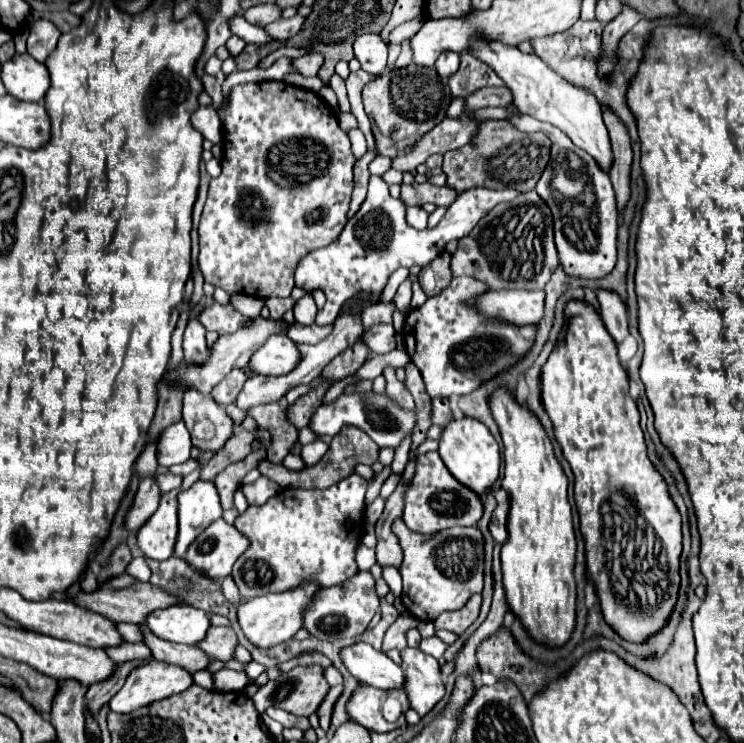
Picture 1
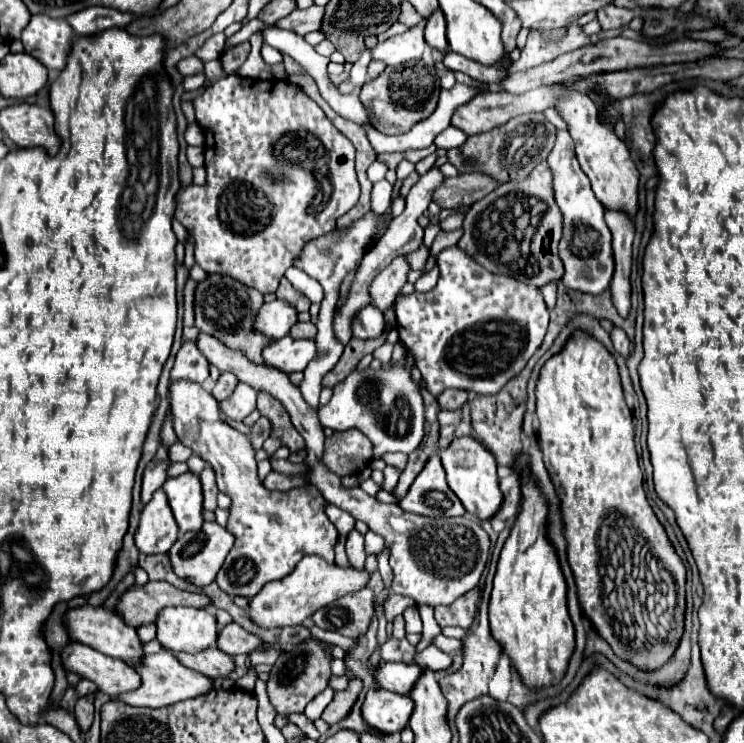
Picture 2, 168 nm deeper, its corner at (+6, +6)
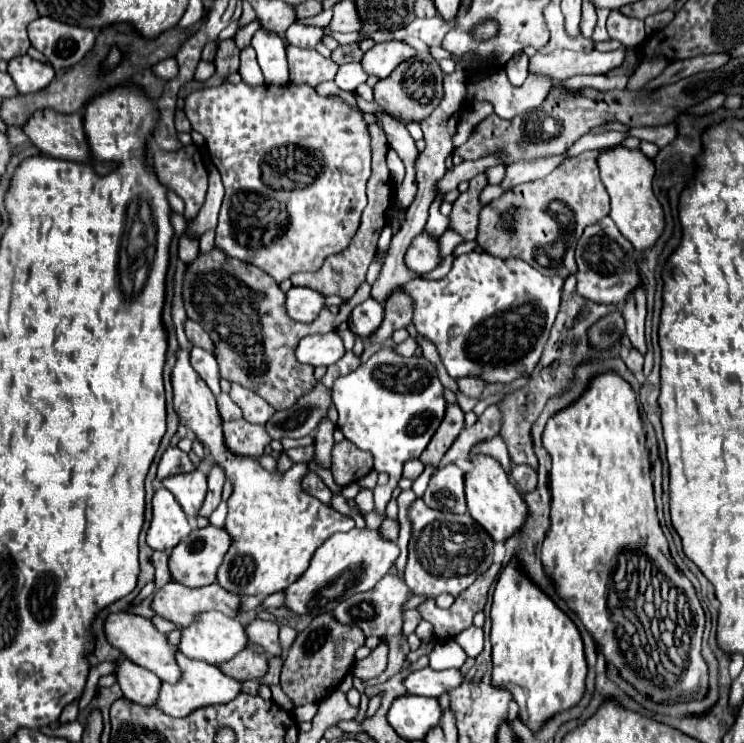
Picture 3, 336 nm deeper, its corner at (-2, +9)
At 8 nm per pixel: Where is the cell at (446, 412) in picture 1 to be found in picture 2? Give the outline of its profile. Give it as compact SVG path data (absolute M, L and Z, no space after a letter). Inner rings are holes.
M445 390L437 396L437 404L441 410L457 410L467 402L467 392L463 390Z

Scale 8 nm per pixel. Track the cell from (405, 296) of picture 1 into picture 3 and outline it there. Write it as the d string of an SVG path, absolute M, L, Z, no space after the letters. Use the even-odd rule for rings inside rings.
M445 231L443 235L441 235L441 239L439 239L439 245L441 245L441 257L447 257L447 255L451 255L453 251L455 251L455 247L457 245L461 245L461 243L465 243L465 239L459 235L459 233L455 233L455 231Z

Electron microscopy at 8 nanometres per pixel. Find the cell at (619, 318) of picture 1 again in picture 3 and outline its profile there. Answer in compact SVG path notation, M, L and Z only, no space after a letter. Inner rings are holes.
M631 349L629 355L627 355L627 359L625 359L625 365L627 365L627 369L629 369L633 375L641 373L641 371L643 371L643 355L639 355L639 351Z

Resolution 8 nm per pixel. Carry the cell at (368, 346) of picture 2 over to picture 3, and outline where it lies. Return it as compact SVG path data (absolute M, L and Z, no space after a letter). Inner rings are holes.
M395 291L391 299L385 303L385 319L381 327L375 331L379 339L389 341L395 329L405 329L413 319L413 299L405 291Z

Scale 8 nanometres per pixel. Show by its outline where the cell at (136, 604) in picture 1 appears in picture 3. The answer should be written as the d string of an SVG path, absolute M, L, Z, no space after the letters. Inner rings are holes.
M171 581L161 587L153 599L153 609L157 611L157 615L173 621L177 627L191 625L197 615L207 611L221 611L229 617L237 617L239 605L241 597L225 591L217 583L191 589Z

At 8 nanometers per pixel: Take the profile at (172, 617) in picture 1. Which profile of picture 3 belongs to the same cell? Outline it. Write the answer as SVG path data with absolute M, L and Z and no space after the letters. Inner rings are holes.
M219 611L199 615L199 619L183 629L179 651L189 659L199 659L209 665L231 661L247 647L245 627L239 619L227 619Z

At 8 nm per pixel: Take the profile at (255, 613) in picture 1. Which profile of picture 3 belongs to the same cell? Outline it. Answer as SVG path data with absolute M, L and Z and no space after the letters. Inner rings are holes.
M355 527L347 533L335 533L315 551L309 569L285 589L287 607L299 615L311 617L331 613L341 601L349 599L351 595L371 591L381 581L381 577L389 573L397 557L397 541L383 539L377 529Z

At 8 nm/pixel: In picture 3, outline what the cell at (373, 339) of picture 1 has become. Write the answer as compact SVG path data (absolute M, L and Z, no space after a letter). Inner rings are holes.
M367 299L365 303L357 305L349 315L349 329L357 333L359 337L371 335L383 321L383 305L379 305L375 299Z

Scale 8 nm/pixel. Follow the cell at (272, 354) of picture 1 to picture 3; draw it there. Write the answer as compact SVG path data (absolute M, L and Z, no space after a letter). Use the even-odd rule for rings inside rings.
M325 333L325 335L307 335L299 341L297 347L297 359L299 363L309 365L333 365L345 355L343 339L337 333Z

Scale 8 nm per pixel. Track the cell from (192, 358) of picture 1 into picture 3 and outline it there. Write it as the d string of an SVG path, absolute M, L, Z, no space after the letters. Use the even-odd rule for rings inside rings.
M193 347L191 349L191 365L193 369L203 377L203 381L209 385L209 389L213 391L215 397L221 395L221 387L219 387L219 365L217 365L217 359L199 349L199 347Z

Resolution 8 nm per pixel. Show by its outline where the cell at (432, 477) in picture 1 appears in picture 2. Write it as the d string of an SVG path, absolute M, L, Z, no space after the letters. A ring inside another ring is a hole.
M437 454L427 460L425 468L419 472L419 476L411 484L407 496L399 502L399 506L405 512L413 512L429 518L465 514L463 504L455 496L455 492L447 486L443 466Z

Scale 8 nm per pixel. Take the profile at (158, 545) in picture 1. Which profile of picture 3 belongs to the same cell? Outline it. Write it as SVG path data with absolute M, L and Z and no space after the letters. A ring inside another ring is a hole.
M159 487L153 495L153 521L147 531L147 545L155 551L171 551L191 533L187 515L175 497Z

